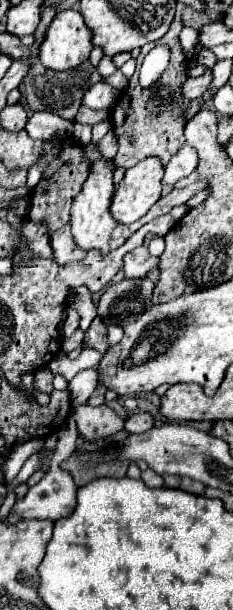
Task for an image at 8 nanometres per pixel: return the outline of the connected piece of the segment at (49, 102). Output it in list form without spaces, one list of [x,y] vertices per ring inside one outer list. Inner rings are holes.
[[[36,57],[30,61],[30,71],[20,81],[18,91],[22,93],[22,97],[28,97],[26,101],[32,111],[50,111],[50,113],[58,113],[64,119],[74,119],[74,115],[78,113],[78,109],[82,105],[82,95],[100,79],[102,77],[98,75],[96,67],[90,65],[90,61],[84,61],[82,65],[78,65],[76,69],[70,69],[70,71],[50,71]]]

